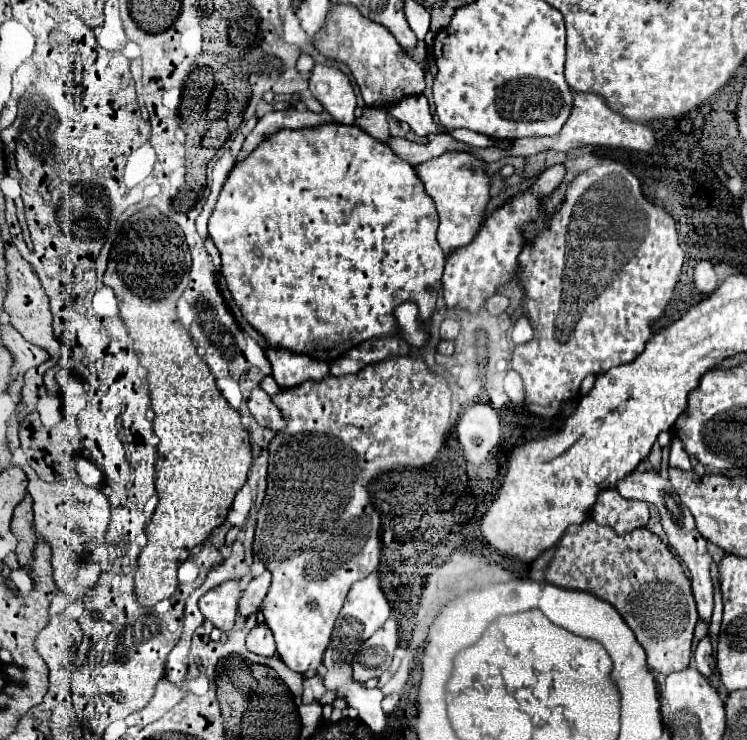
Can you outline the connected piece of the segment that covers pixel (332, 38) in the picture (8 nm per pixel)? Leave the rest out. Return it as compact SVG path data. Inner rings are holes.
M338 4L330 10L326 28L316 36L314 46L324 56L350 66L368 106L388 106L398 102L402 96L422 94L426 88L426 68L400 48L396 38L388 34L386 26L364 18L352 4ZM336 54L342 54L342 58Z

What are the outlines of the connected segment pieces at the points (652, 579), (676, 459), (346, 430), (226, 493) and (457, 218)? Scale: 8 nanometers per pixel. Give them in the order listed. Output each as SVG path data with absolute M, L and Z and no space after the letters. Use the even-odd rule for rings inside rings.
M594 520L569 526L556 547L545 578L564 588L596 592L598 598L610 602L646 650L650 670L670 674L688 668L692 634L698 620L690 580L668 546L648 528L616 534Z
M672 435L672 440L670 444L670 455L668 464L670 467L677 467L683 470L691 470L692 465L690 463L690 457L686 454L683 444L680 440L677 440L675 435Z
M406 356L406 358L388 358L380 364L366 366L358 374L348 374L348 376L326 376L320 382L306 382L304 386L296 386L296 390L282 390L272 398L274 404L280 408L284 420L288 422L282 432L276 434L276 438L270 442L270 466L268 466L268 490L262 508L258 510L258 528L256 528L256 540L254 540L254 554L264 560L266 568L272 572L272 584L270 590L262 602L262 614L266 618L266 624L270 626L274 640L276 640L276 652L284 660L284 664L294 670L304 674L306 670L318 670L322 666L322 656L330 644L332 630L338 618L338 612L344 604L344 598L350 590L350 586L356 580L366 578L372 570L378 568L380 562L380 514L378 510L370 504L368 496L368 484L372 482L374 474L384 472L378 468L402 468L402 466L428 466L440 452L444 444L444 436L450 430L450 388L442 376L432 374L422 358Z
M144 208L144 234L134 234L134 236L126 236L126 238L120 238L120 242L114 242L112 244L112 250L110 250L110 260L108 260L108 272L104 274L104 284L110 286L116 294L116 300L118 300L118 308L120 308L120 316L124 318L126 322L126 328L130 330L130 336L134 340L134 352L138 354L140 358L140 364L146 368L146 378L150 382L150 400L152 400L152 410L154 410L154 434L158 436L158 460L156 460L156 494L158 494L158 506L156 506L156 512L152 516L152 520L148 522L146 526L146 546L140 550L140 558L138 558L138 568L136 568L136 576L134 576L134 582L136 582L136 596L138 596L138 602L146 608L152 608L154 604L158 604L160 600L166 600L170 598L174 592L176 592L176 586L178 586L178 578L176 578L176 570L178 566L190 556L190 550L198 544L202 544L210 532L220 526L224 520L226 520L226 514L232 506L232 500L234 496L238 494L238 490L246 484L246 474L250 470L250 464L252 464L252 452L250 452L250 436L248 436L248 430L244 428L244 424L240 422L240 414L226 402L226 398L222 396L222 392L218 390L210 370L208 370L208 364L202 360L202 356L198 356L196 352L196 346L192 344L192 338L188 334L188 330L180 324L178 320L178 314L176 314L176 302L180 298L180 294L184 292L186 284L188 284L188 272L190 272L190 252L188 252L188 244L184 242L184 234L162 234L162 214L164 218L172 220L176 224L176 220L172 216L168 216L166 212L160 212L158 208Z
M446 152L438 158L432 158L430 162L422 162L416 168L416 174L426 186L426 192L432 196L438 216L440 216L440 228L438 228L438 242L446 250L446 254L452 248L466 246L478 232L486 204L488 204L488 174L484 170L484 162L474 158L472 154L464 152Z

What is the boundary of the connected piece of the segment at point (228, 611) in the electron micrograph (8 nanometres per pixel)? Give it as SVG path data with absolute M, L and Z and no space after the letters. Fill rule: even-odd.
M228 580L228 582L222 582L220 586L208 590L200 598L200 612L216 628L226 632L234 626L238 600L240 600L240 584L238 584L238 580Z

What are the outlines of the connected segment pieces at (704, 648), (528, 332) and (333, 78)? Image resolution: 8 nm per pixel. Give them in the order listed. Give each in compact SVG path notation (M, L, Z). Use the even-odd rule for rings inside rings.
M708 634L698 642L698 646L694 650L694 662L696 662L696 668L706 678L710 678L712 672L716 670L716 660L714 660L714 654L712 654L712 644L710 644L710 636Z
M522 314L522 316L514 322L514 334L512 334L512 338L514 338L516 344L522 344L522 342L528 342L528 340L532 338L532 334L534 334L534 330L532 330L528 318Z
M318 62L312 68L310 90L316 100L322 102L324 110L332 114L338 124L354 124L356 94L348 74L338 70L334 64Z

